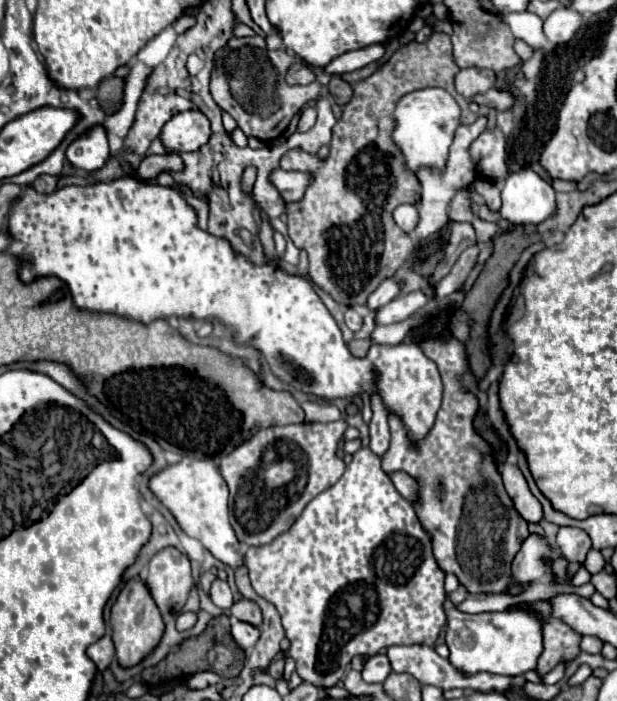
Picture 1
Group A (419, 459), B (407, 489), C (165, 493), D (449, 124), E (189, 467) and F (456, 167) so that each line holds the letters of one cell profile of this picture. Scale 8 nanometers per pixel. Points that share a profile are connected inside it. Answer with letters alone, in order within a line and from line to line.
A
B
C E
D
F

